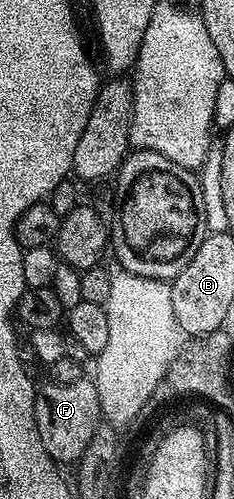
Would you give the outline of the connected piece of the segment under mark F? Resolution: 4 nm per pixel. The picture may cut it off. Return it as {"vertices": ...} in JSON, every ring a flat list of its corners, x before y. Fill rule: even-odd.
{"vertices":[[80,380,73,384,50,384,38,387,33,398,35,427,45,444,45,452,56,464,78,463,82,453,89,448,90,440,101,426,97,388,94,381]]}

